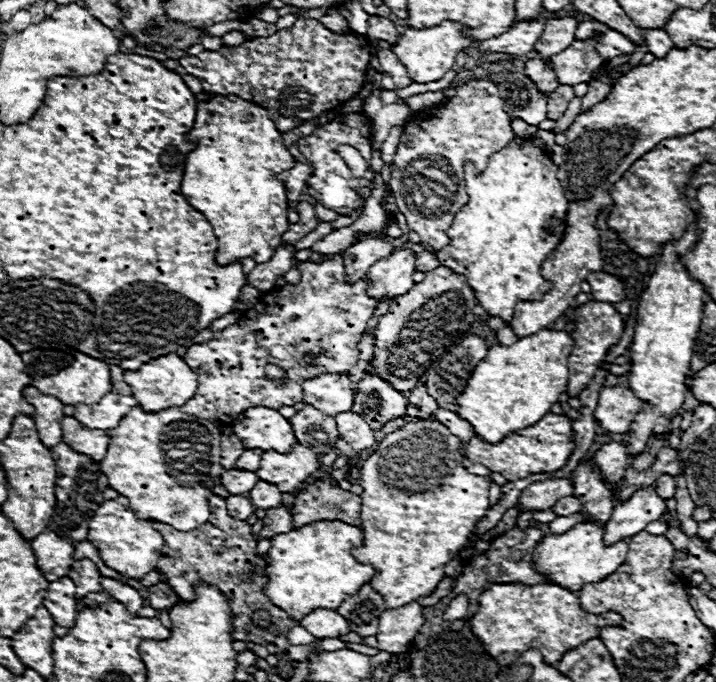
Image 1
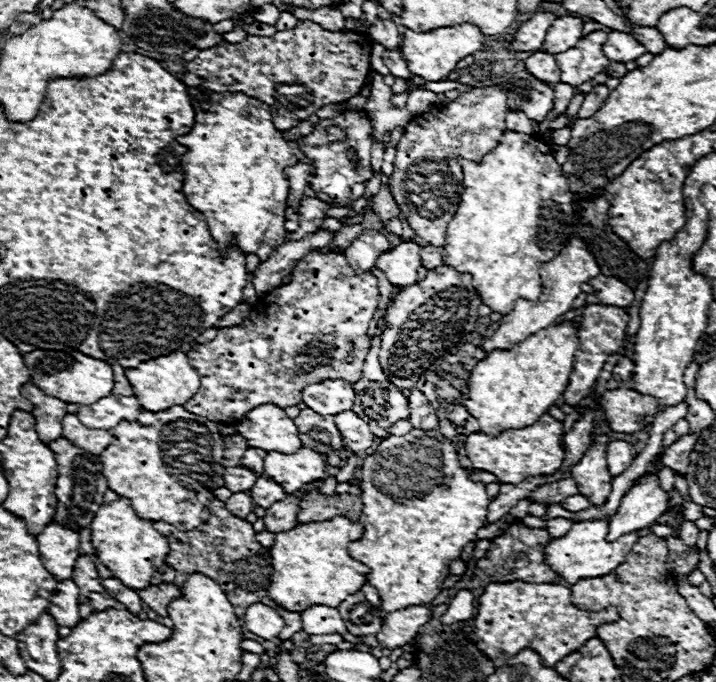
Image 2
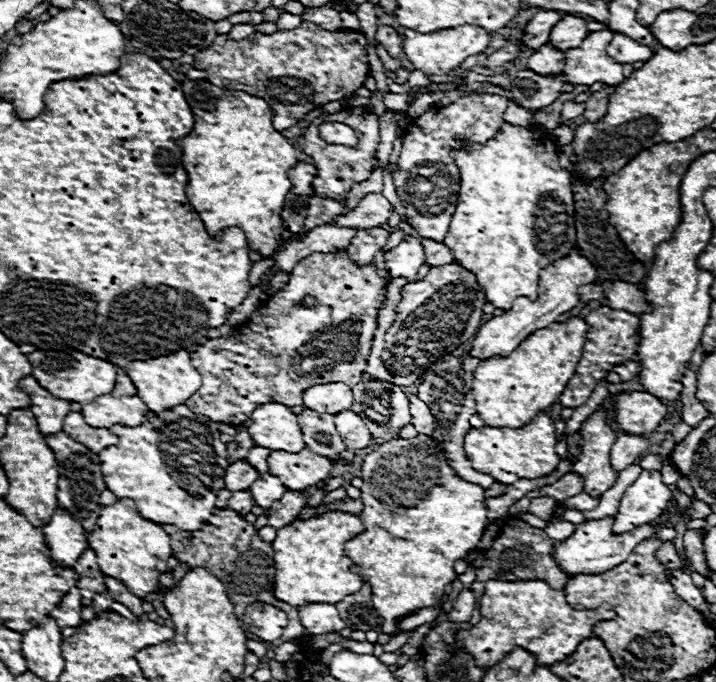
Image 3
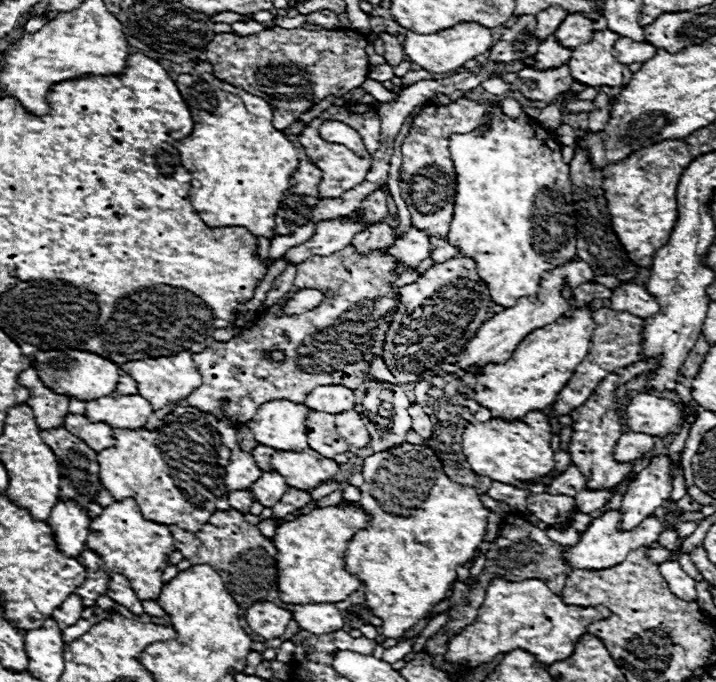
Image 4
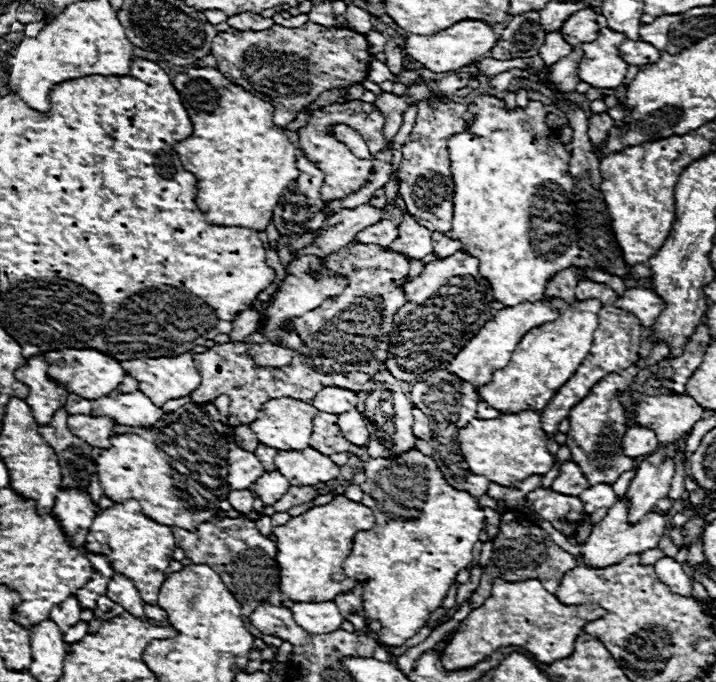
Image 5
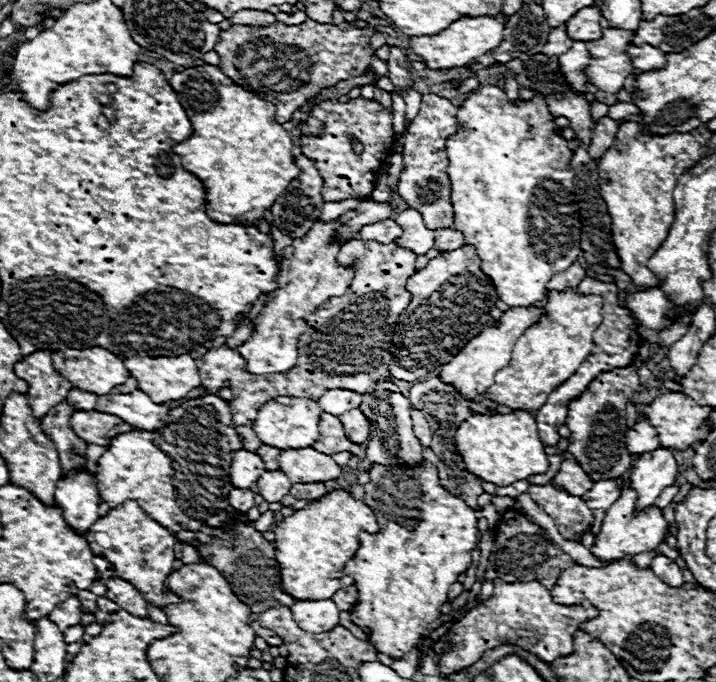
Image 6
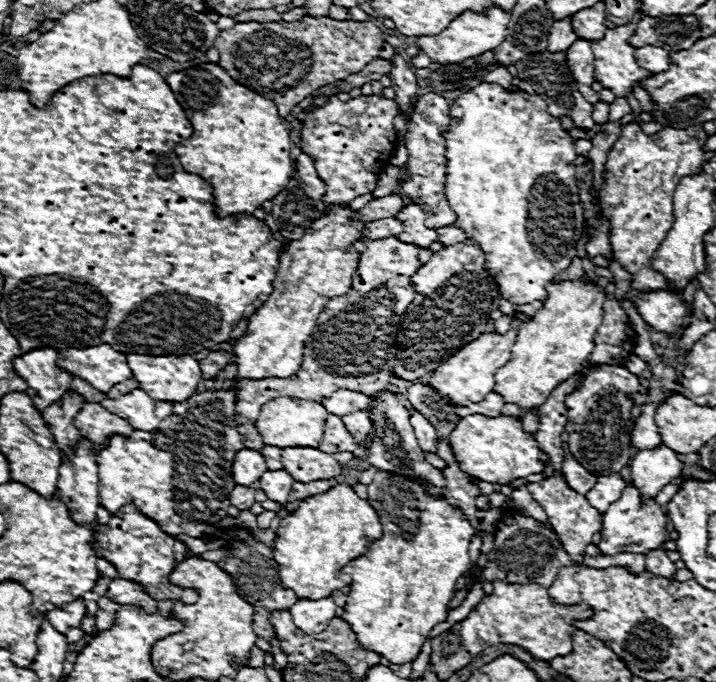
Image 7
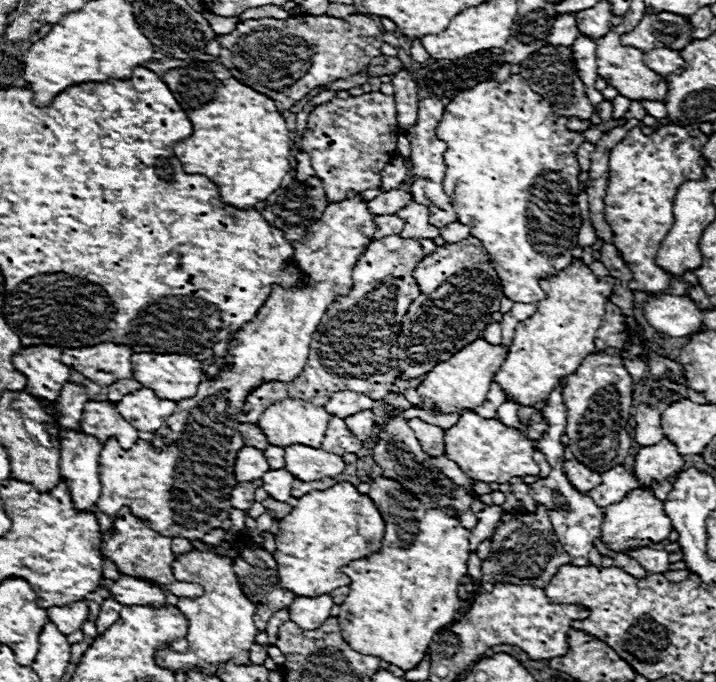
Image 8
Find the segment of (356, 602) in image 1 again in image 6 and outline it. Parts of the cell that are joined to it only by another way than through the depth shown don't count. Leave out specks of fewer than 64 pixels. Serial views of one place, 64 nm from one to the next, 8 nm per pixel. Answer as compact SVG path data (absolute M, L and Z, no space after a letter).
M348 586L348 588L344 588L332 596L332 600L338 604L340 612L352 612L356 598L358 598L358 590L354 586Z

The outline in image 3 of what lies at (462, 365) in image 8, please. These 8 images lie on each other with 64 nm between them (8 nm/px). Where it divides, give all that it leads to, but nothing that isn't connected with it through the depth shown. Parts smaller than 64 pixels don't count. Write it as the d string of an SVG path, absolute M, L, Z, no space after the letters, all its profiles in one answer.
M574 248L566 258L560 258L556 262L548 264L544 270L540 270L540 296L538 296L538 300L536 302L516 300L512 310L486 322L478 330L478 334L472 342L472 350L470 350L472 356L476 356L480 360L486 360L490 356L508 356L512 350L516 350L516 346L526 336L530 336L532 332L536 332L540 328L550 326L552 322L558 320L560 314L570 312L578 304L578 288L582 284L594 282L596 278L598 278L598 272L596 272L594 264L588 258L584 258L578 248Z

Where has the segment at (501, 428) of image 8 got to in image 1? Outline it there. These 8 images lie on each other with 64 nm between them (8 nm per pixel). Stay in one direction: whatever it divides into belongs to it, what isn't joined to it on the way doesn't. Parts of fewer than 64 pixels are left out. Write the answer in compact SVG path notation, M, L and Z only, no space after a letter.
M548 412L548 416L544 416L540 422L520 432L514 432L512 436L504 438L500 444L484 444L482 440L470 438L466 446L466 458L478 464L484 464L492 472L500 472L508 482L514 482L530 474L560 470L562 466L566 466L574 448L576 446L574 446L572 420L568 420L564 414L560 416L560 414Z

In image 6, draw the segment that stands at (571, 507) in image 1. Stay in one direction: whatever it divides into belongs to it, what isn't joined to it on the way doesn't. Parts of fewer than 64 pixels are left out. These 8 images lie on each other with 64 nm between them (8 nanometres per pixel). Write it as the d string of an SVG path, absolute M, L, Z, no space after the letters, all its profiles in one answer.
M600 480L582 498L592 510L598 510L598 508L608 510L616 502L618 496L620 496L620 488L616 486L616 480Z

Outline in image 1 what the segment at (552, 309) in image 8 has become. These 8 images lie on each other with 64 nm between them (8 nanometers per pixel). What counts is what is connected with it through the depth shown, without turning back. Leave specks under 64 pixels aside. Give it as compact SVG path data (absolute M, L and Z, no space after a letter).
M546 330L524 336L512 346L492 346L488 354L476 364L464 392L456 398L458 416L468 420L474 436L488 444L504 440L510 432L528 428L542 420L558 396L568 386L568 356L572 338L568 332Z

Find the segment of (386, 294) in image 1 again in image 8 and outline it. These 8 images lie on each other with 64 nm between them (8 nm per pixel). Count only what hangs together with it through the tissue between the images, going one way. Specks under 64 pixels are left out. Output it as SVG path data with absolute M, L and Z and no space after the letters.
M410 202L408 206L404 206L400 212L396 212L396 216L400 216L406 226L400 232L402 238L416 238L416 240L432 240L436 236L440 236L440 230L428 224L428 208L424 208L418 202Z

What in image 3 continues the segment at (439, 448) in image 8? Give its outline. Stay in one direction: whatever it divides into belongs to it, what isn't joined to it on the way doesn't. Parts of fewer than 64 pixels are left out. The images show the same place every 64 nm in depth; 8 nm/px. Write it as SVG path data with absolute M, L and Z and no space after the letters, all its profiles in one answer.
M410 396L410 414L412 414L412 426L422 432L422 434L432 434L436 428L436 420L432 416L432 412L428 410L428 406L416 396Z

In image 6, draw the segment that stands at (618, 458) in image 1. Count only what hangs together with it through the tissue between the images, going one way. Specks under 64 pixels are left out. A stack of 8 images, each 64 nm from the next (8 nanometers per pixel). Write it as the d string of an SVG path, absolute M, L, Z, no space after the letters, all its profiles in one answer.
M648 420L636 422L628 432L626 432L626 448L630 454L644 454L660 448L660 440L656 430L648 424Z

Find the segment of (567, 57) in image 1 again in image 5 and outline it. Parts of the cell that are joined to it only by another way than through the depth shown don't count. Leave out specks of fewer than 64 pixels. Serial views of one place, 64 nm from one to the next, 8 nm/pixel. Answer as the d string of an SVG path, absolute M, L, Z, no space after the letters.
M600 30L596 40L592 44L582 44L582 60L578 64L578 78L594 88L618 88L624 84L624 76L628 70L628 64L618 54L620 40L626 40L624 34L612 32L612 30Z

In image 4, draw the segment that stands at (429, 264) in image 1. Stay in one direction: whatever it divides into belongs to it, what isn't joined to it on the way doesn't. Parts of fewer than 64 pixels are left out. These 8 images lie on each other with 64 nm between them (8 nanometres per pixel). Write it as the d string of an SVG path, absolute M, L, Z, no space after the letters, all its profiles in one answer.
M430 238L430 258L434 260L434 264L438 262L446 262L450 258L454 258L458 254L458 250L454 246L450 246L446 240L440 238Z

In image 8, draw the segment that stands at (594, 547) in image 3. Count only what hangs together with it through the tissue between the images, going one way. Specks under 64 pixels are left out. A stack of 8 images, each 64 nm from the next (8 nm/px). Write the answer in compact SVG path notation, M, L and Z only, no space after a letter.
M636 488L636 490L628 492L624 500L604 508L602 542L612 552L624 552L628 548L646 548L646 546L658 544L658 542L666 540L670 532L672 532L672 524L664 512L662 502L658 498L654 498L654 494L648 490Z

